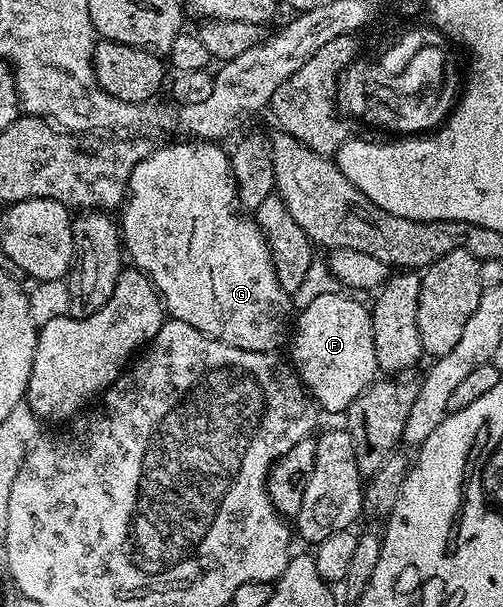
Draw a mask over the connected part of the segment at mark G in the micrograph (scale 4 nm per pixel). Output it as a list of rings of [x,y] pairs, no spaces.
[[[185,140],[189,142],[177,142],[174,146],[157,146],[142,162],[135,164],[135,168],[129,177],[129,189],[120,211],[119,229],[123,239],[124,249],[133,257],[132,265],[136,269],[143,271],[153,281],[157,295],[161,298],[162,307],[169,318],[183,320],[183,324],[191,324],[199,332],[203,332],[209,338],[223,340],[229,346],[234,346],[240,350],[250,350],[251,352],[280,351],[280,346],[286,345],[291,334],[291,295],[281,287],[279,280],[275,276],[275,268],[271,260],[269,245],[265,239],[265,233],[257,227],[256,221],[248,213],[239,209],[237,200],[237,185],[233,179],[233,163],[224,145],[213,140]]]

